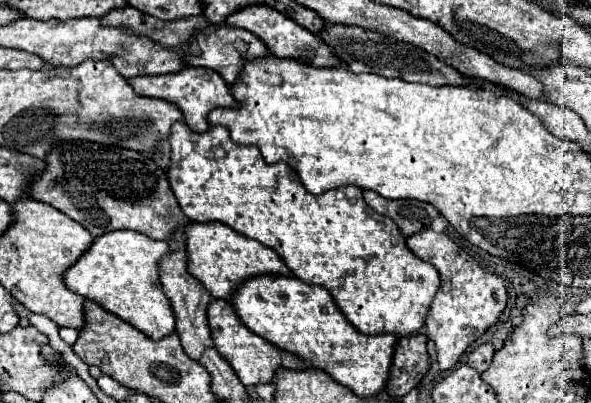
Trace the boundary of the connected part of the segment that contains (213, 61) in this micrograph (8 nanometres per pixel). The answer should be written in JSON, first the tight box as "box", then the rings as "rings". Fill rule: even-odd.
{"box":[184,25,270,85],"rings":[[[220,25],[220,27],[208,27],[208,31],[196,35],[186,47],[184,47],[184,63],[190,67],[208,67],[218,71],[228,85],[234,85],[234,81],[240,77],[246,61],[262,59],[270,55],[268,47],[264,41],[260,41],[256,35],[252,35],[246,29],[236,29],[230,25]]]}

